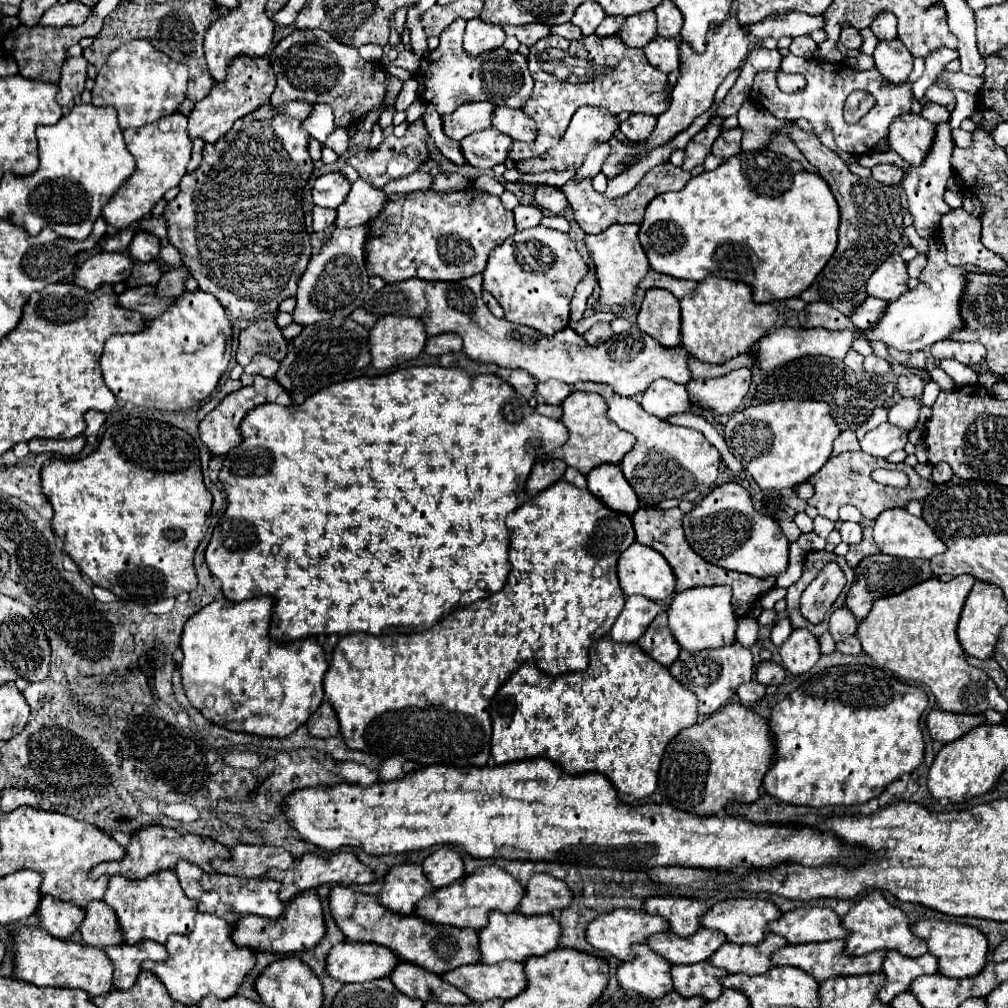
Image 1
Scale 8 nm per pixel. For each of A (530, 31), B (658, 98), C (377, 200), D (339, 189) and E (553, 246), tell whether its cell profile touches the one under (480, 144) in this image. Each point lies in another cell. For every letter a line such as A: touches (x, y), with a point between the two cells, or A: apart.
A: apart
B: touches (510, 149)
C: apart
D: apart
E: apart

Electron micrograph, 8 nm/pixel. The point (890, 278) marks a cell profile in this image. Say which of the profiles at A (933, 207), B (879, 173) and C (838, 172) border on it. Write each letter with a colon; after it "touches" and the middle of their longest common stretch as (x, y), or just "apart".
A: apart
B: apart
C: touches (875, 269)

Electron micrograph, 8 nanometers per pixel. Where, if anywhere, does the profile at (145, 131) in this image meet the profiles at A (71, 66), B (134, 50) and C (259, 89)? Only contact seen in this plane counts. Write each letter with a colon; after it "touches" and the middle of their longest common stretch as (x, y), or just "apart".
A: apart
B: touches (150, 122)
C: touches (187, 129)

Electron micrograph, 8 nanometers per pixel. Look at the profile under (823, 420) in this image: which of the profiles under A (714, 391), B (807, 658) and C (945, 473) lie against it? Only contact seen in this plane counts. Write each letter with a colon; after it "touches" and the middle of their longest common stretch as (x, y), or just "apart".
A: touches (734, 410)
B: apart
C: apart

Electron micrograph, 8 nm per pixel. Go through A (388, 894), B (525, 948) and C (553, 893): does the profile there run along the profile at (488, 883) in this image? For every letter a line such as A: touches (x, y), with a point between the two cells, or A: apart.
A: touches (420, 899)
B: touches (495, 909)
C: touches (520, 898)

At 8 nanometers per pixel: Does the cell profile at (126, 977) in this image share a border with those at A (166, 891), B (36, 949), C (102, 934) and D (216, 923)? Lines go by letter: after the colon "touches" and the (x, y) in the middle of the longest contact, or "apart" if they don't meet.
A: touches (144, 940)
B: touches (112, 967)
C: touches (113, 945)
D: touches (155, 960)

